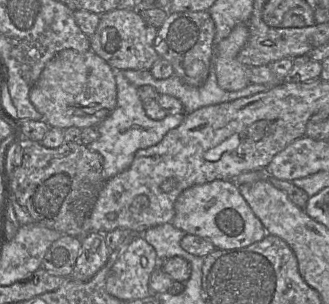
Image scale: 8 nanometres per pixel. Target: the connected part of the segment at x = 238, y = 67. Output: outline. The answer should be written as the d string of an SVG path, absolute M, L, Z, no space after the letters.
M241 22L235 26L232 32L215 46L214 52L214 68L216 71L217 81L219 86L226 91L238 91L251 82L247 77L247 66L243 65L238 60L238 54L245 46L249 39L248 22Z

